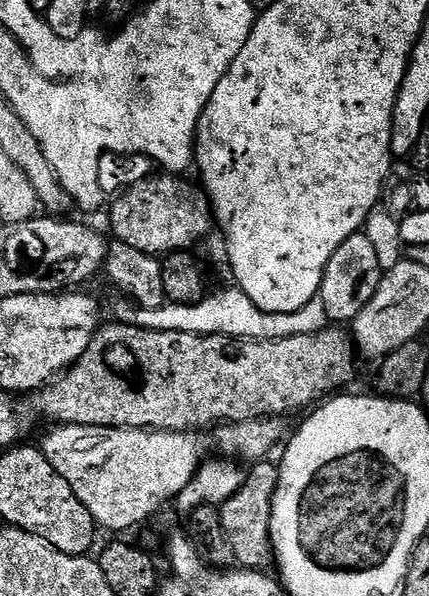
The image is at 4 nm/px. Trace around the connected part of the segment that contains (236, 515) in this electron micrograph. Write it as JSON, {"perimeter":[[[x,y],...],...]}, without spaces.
{"perimeter":[[[270,460],[253,463],[250,472],[243,477],[242,487],[220,506],[224,536],[232,544],[234,561],[239,567],[259,572],[274,562],[274,549],[270,546],[270,521],[272,520],[272,500],[278,483],[278,467]]]}

